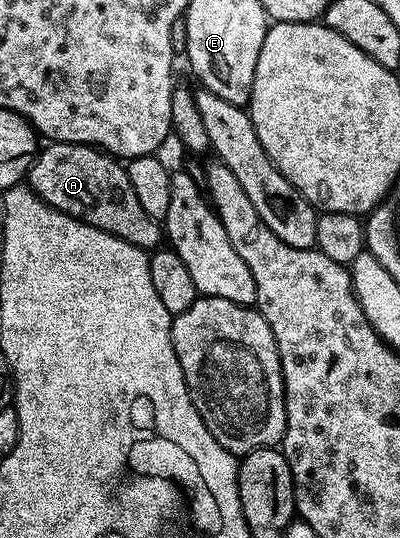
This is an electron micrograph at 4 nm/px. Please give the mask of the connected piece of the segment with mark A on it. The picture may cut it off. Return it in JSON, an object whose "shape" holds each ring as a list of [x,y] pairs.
{"shape":[[[53,141],[45,146],[29,167],[26,184],[47,205],[145,251],[155,250],[165,240],[161,222],[146,215],[130,184],[127,168],[117,158],[99,148],[71,145],[68,141]]]}

